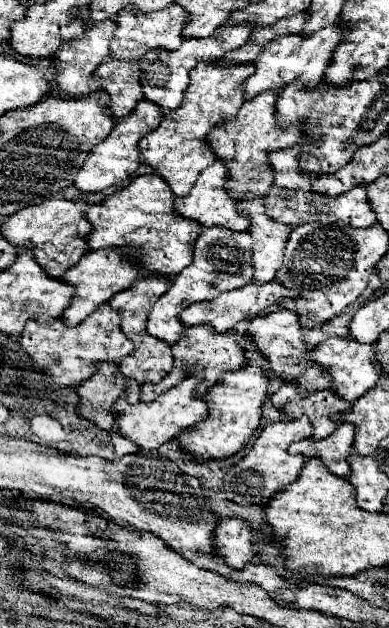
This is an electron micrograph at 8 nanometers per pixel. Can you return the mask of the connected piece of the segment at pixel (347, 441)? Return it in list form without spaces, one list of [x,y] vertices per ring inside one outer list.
[[[343,423],[339,425],[329,437],[321,439],[321,441],[313,441],[313,439],[305,439],[305,441],[297,441],[289,447],[289,453],[293,455],[305,455],[307,459],[315,457],[321,463],[325,463],[325,467],[337,475],[337,477],[347,477],[349,475],[349,463],[347,457],[353,453],[353,425],[351,423]]]

